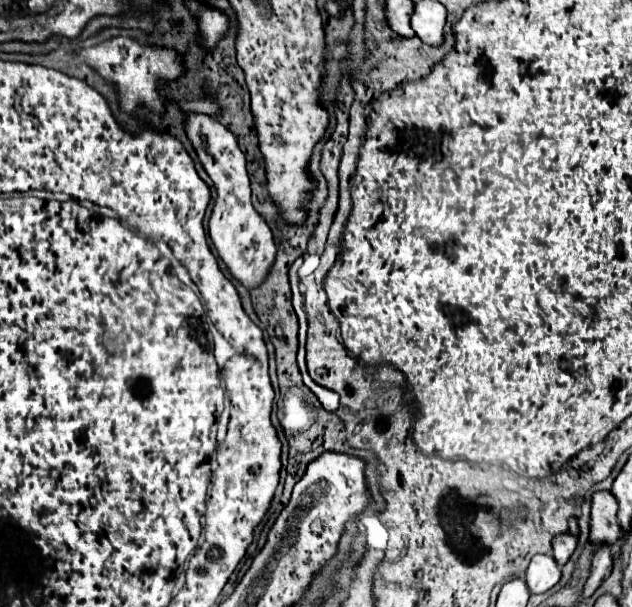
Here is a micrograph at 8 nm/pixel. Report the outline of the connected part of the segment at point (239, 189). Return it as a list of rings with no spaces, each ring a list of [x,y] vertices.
[[[194,112],[186,114],[184,130],[216,188],[216,200],[214,200],[210,222],[208,222],[210,238],[220,258],[228,266],[230,274],[250,290],[266,278],[274,262],[276,246],[274,246],[268,224],[254,210],[250,202],[250,178],[246,172],[246,158],[242,150],[238,148],[234,134],[224,124],[220,124],[218,120],[210,116],[194,114]]]

